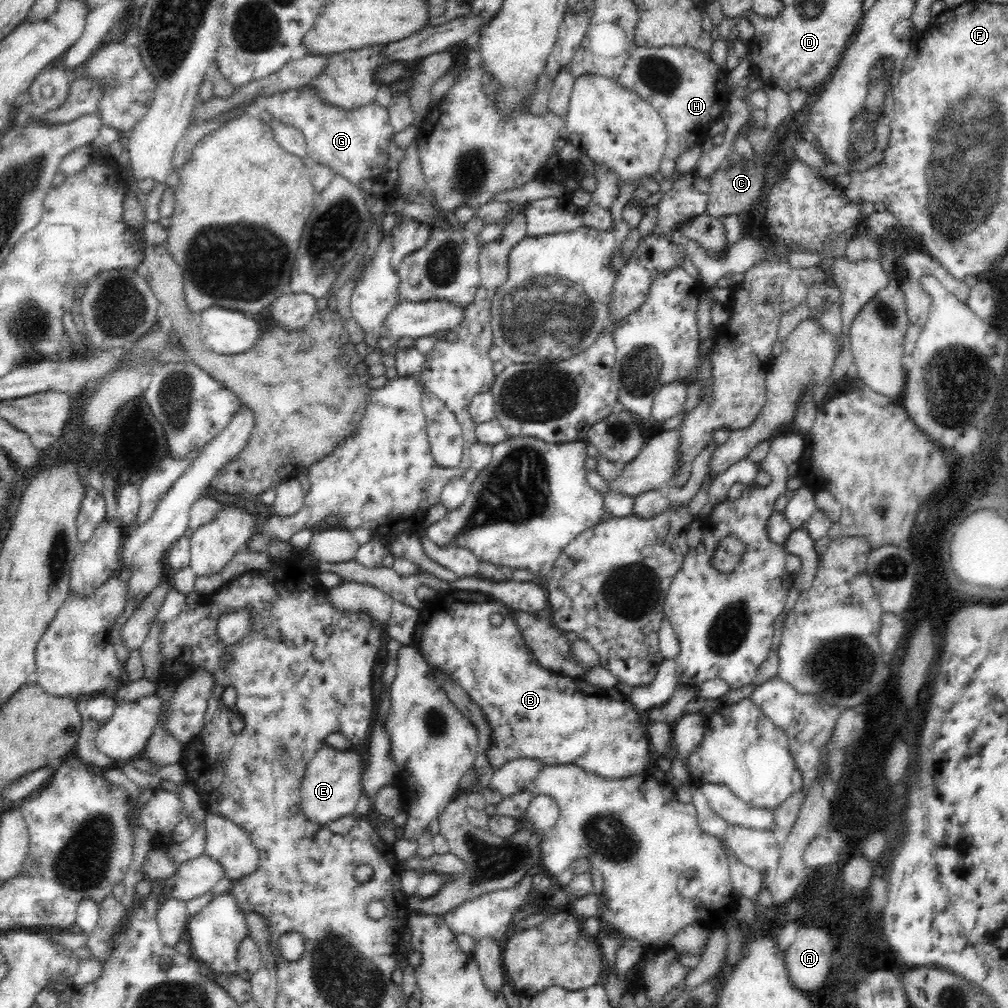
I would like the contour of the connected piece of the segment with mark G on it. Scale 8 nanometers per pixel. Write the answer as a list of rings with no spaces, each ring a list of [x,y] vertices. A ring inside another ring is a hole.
[[[306,86],[271,94],[265,98],[265,108],[274,118],[302,131],[307,143],[307,156],[312,158],[314,164],[325,164],[333,175],[339,174],[354,186],[359,186],[366,193],[370,205],[378,198],[383,198],[386,204],[400,196],[397,187],[399,166],[406,150],[401,150],[394,141],[396,132],[389,122],[389,110],[386,107],[375,101],[354,110],[340,109],[330,103],[324,103],[314,89],[308,89]]]

